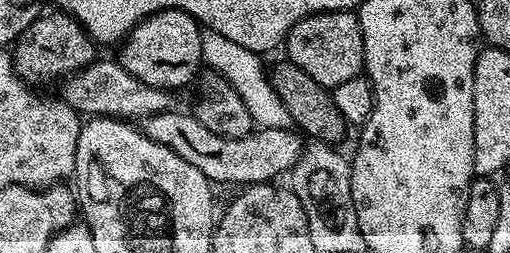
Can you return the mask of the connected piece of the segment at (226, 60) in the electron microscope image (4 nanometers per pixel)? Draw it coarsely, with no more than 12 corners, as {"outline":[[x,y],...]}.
{"outline":[[204,30],[204,64],[245,101],[252,124],[290,128],[264,56]]}

